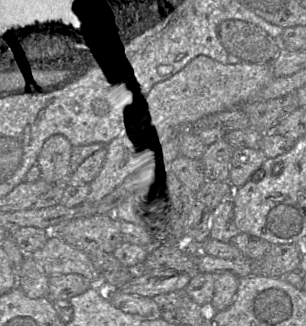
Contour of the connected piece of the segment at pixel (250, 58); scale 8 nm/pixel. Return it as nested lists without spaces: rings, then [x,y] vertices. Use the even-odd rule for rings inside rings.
[[[243,20],[222,21],[218,37],[229,54],[246,63],[271,64],[280,51],[275,39],[266,31]]]

